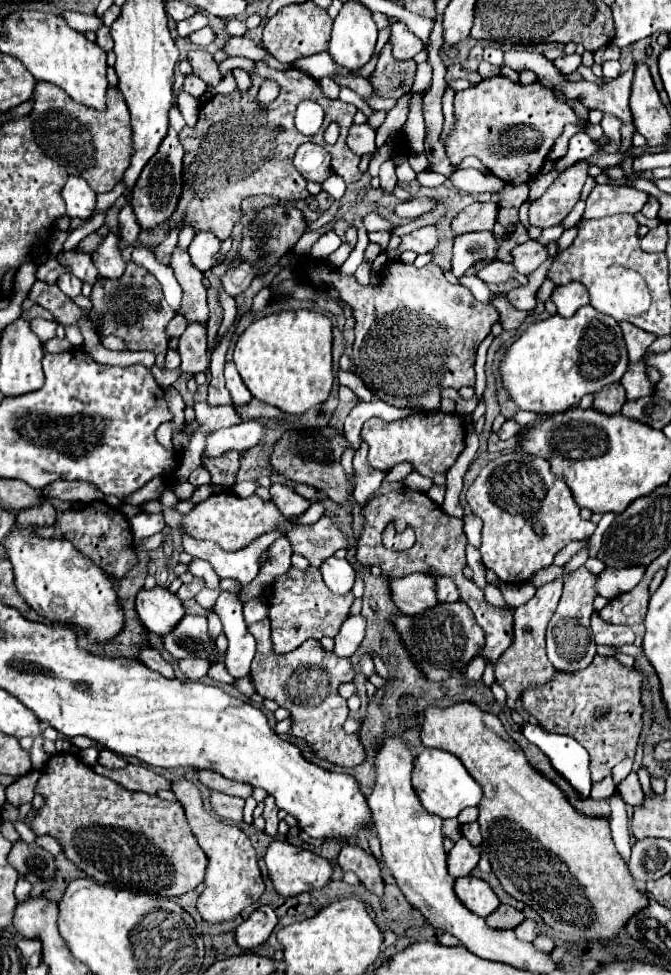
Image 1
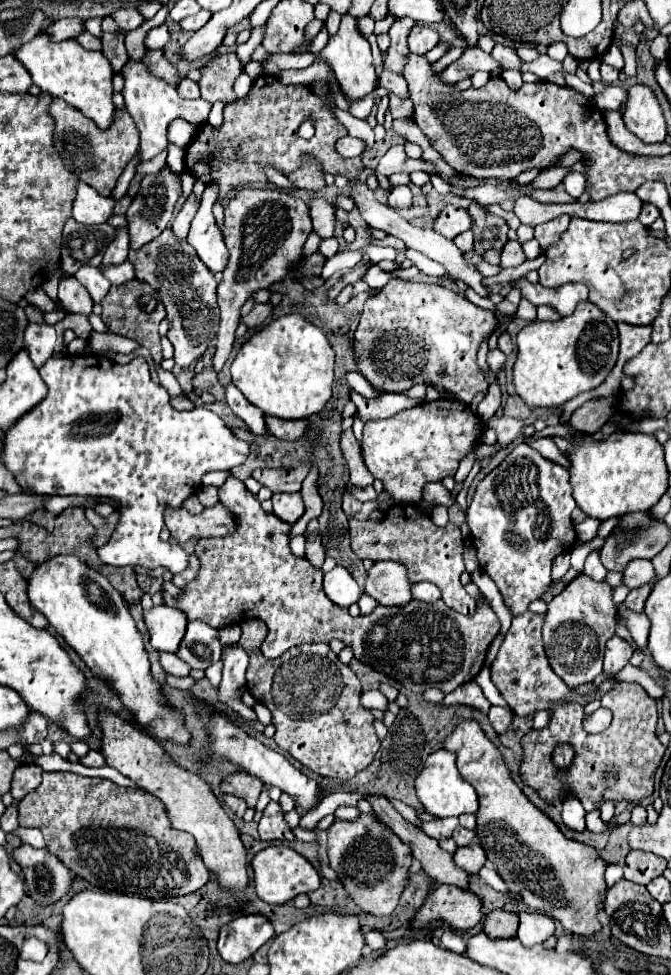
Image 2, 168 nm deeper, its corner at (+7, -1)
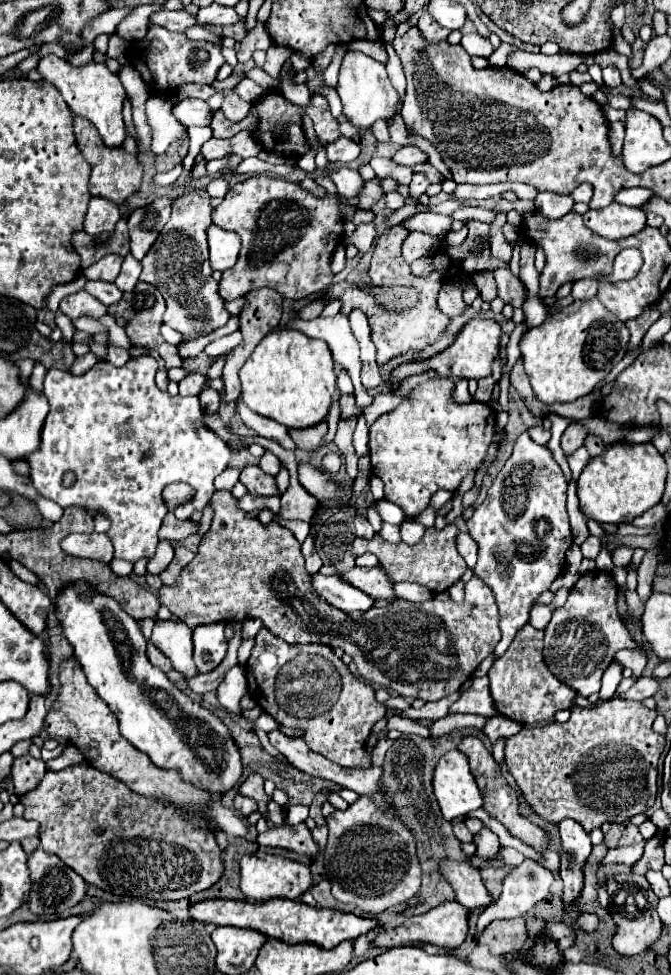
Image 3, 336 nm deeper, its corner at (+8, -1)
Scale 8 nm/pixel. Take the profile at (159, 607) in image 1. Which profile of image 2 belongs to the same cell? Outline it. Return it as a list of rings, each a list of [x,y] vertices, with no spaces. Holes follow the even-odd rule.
[[[156,605],[144,611],[144,623],[150,633],[150,645],[156,651],[176,651],[176,645],[184,637],[188,619],[180,609],[168,605]]]

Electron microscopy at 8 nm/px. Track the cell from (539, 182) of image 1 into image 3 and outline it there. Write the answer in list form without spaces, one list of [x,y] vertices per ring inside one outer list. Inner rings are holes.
[[[498,213],[490,225],[489,243],[491,243],[491,255],[503,261],[511,261],[511,245],[502,233],[502,226],[506,224],[506,213]]]

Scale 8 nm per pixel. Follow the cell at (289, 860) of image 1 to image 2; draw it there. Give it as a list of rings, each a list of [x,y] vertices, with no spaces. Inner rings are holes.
[[[270,845],[270,847],[262,849],[252,859],[252,869],[254,869],[254,883],[256,883],[258,897],[262,901],[274,903],[274,905],[282,905],[300,893],[318,889],[318,885],[320,885],[320,873],[312,867],[312,863],[308,859],[304,859],[290,847]]]

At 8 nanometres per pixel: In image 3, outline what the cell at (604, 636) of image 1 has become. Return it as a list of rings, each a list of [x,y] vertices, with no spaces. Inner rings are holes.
[[[613,661],[613,665],[607,667],[607,673],[603,673],[601,691],[599,691],[599,697],[601,697],[603,701],[607,701],[607,699],[611,699],[611,697],[615,695],[617,685],[619,685],[619,681],[621,681],[621,671],[623,671],[623,667],[621,667],[617,661]]]

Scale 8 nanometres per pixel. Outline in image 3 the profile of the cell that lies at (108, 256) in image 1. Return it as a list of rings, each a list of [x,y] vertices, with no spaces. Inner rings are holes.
[[[129,253],[125,259],[123,259],[123,267],[121,267],[121,273],[119,277],[115,279],[115,285],[121,289],[121,291],[133,291],[135,285],[139,283],[139,275],[141,275],[141,263]]]

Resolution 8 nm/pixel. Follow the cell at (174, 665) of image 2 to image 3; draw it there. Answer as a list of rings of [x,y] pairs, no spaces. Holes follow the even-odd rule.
[[[149,641],[147,643],[147,657],[149,657],[149,661],[151,661],[151,665],[155,665],[155,667],[159,667],[161,671],[171,671],[171,663],[167,661],[167,657]]]

